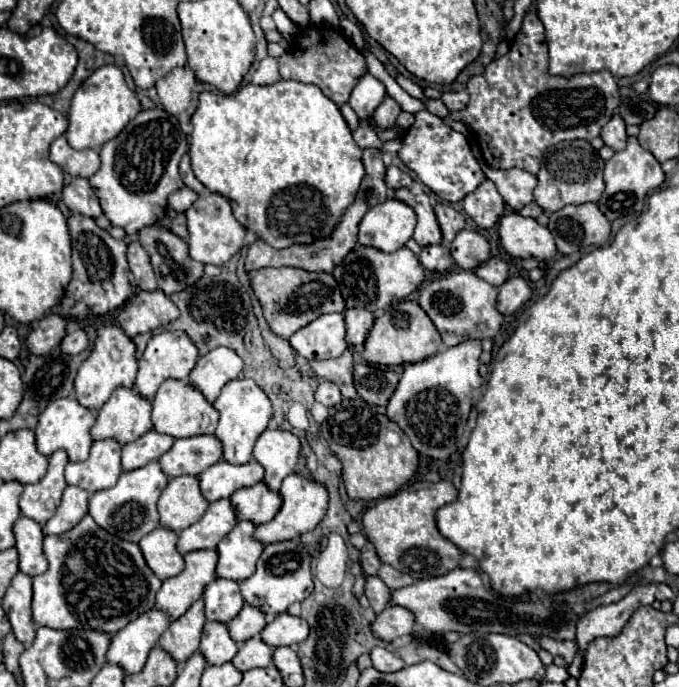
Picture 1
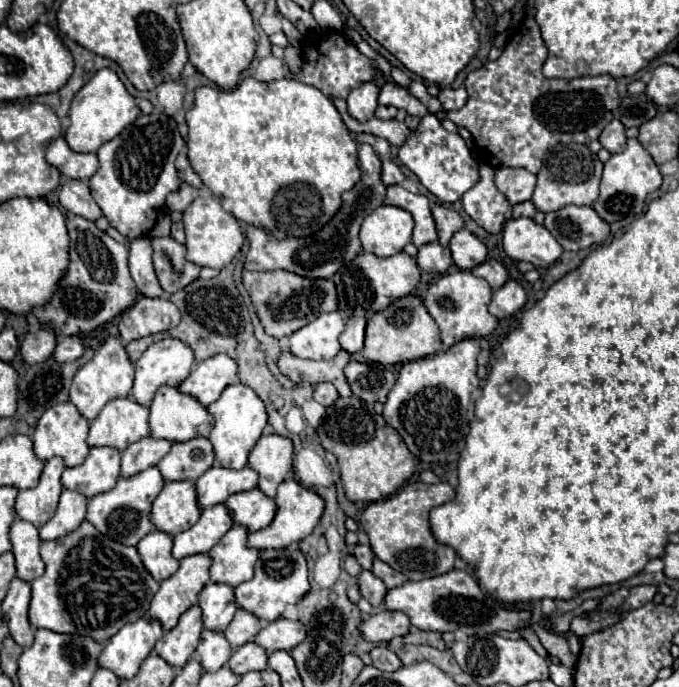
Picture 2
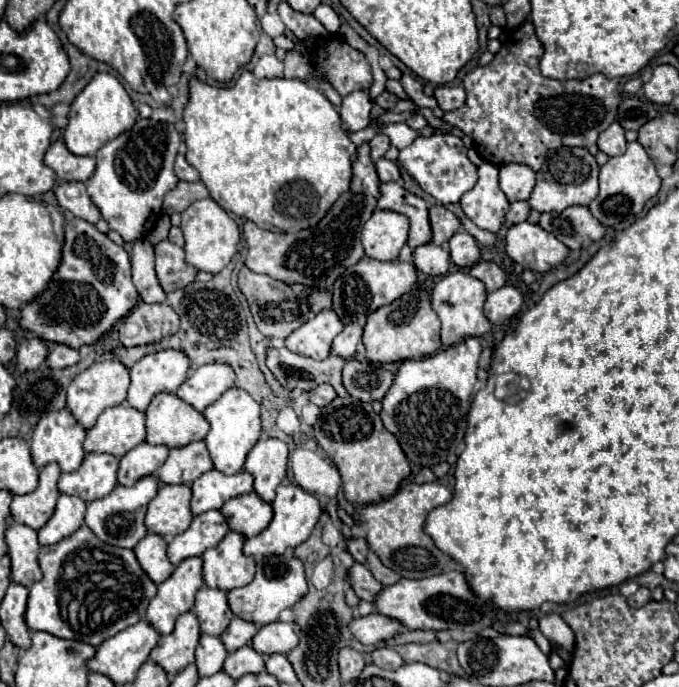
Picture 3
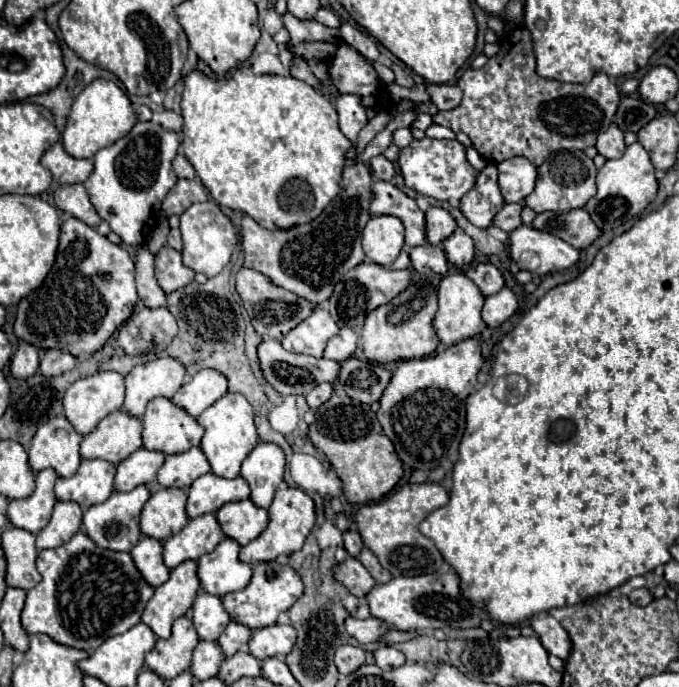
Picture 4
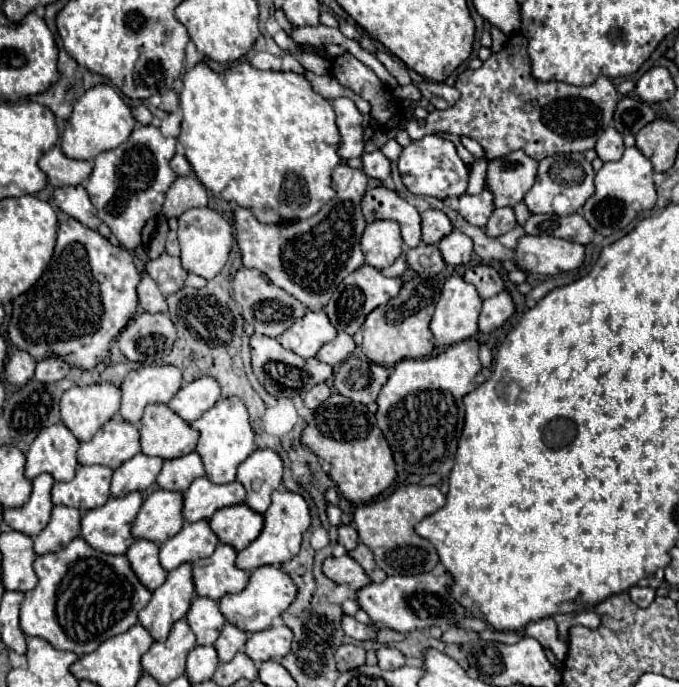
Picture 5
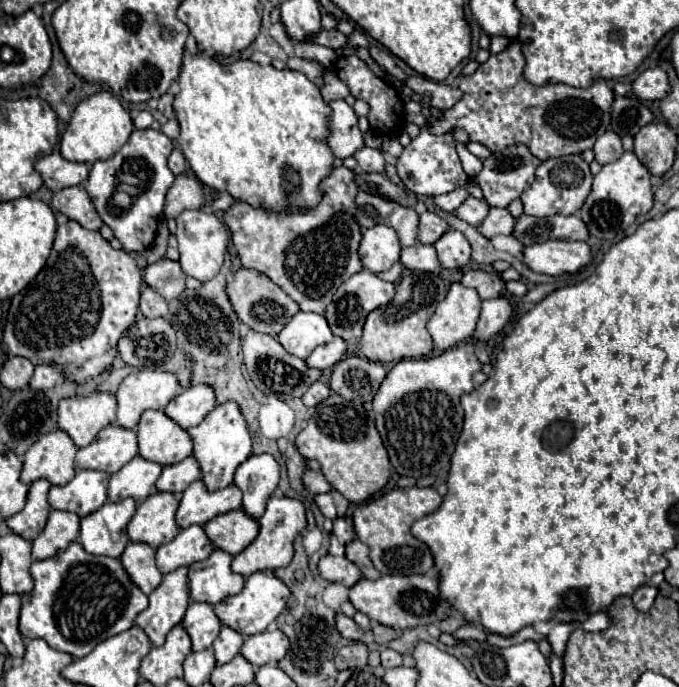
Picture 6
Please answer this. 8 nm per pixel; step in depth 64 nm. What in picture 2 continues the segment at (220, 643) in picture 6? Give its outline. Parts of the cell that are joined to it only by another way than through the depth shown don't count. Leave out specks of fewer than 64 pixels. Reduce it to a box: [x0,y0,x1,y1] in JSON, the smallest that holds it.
[224,610,262,648]

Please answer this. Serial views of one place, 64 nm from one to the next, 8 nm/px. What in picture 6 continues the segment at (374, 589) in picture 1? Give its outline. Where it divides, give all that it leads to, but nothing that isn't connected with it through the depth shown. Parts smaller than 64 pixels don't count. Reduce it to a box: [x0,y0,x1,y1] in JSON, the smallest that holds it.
[318,554,362,588]

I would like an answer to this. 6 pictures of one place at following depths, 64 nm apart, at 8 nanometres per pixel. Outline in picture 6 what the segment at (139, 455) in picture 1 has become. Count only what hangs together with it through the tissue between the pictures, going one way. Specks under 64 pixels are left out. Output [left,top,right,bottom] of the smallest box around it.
[108,456,160,502]

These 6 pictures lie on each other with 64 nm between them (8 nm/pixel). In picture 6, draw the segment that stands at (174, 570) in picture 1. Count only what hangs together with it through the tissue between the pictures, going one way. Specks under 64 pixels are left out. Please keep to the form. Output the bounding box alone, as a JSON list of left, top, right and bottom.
[120,542,162,596]

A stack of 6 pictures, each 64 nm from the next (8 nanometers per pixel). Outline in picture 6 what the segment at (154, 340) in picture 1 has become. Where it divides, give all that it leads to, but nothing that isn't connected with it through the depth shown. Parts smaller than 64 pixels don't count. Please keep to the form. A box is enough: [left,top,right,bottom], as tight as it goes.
[116,370,180,430]

